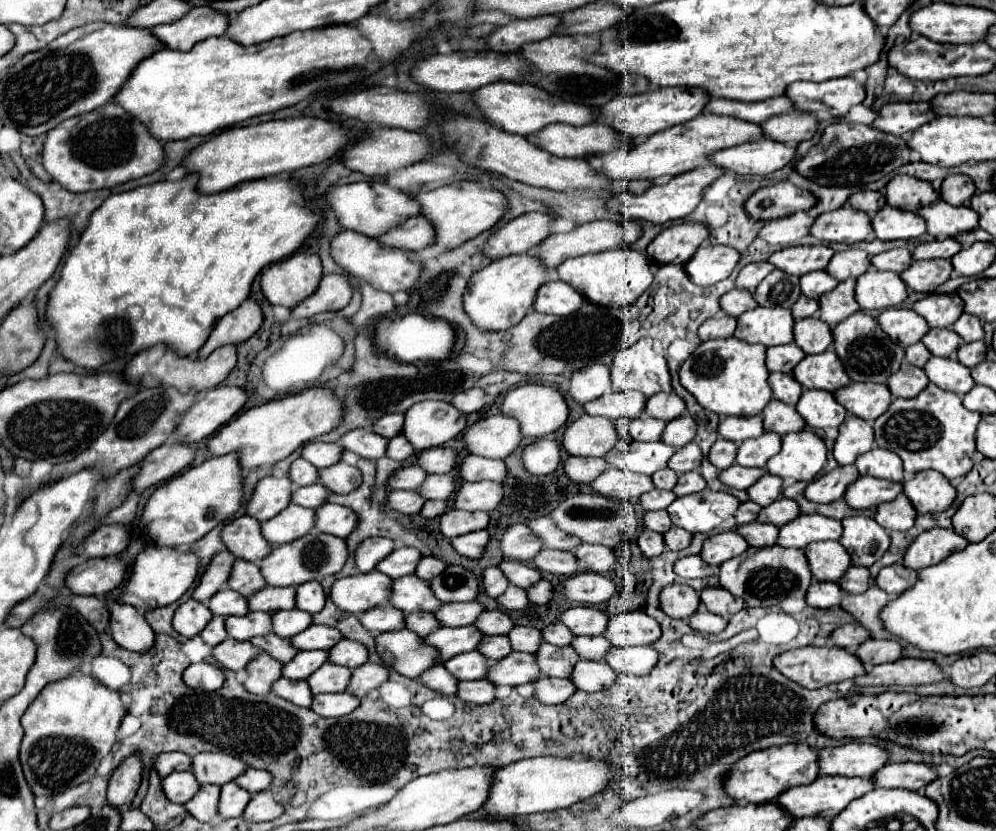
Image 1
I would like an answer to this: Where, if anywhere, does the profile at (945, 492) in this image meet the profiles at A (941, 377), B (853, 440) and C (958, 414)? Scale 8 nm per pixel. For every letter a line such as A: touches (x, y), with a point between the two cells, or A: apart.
A: apart
B: apart
C: touches (935, 470)

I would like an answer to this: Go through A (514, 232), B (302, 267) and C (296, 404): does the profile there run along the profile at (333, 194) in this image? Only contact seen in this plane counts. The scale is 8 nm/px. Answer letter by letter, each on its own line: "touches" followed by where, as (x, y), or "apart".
A: apart
B: apart
C: apart

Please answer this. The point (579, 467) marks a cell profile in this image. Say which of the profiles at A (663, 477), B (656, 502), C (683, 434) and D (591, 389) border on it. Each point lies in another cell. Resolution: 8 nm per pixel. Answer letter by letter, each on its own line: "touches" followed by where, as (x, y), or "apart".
A: apart
B: apart
C: apart
D: apart

